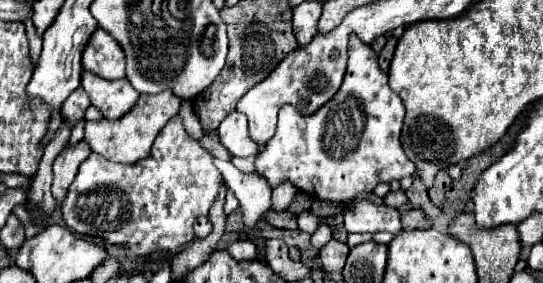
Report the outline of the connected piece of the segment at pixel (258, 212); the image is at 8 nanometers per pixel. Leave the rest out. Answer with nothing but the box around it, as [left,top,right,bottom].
[213,158,272,228]

